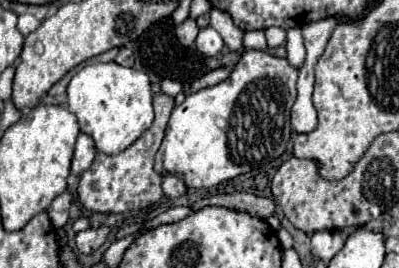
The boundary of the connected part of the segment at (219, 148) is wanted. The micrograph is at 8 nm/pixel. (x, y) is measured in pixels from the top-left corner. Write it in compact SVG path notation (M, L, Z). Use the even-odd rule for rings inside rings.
M245 51L227 81L197 93L189 93L185 101L173 109L165 139L155 155L155 171L159 175L179 175L189 189L209 189L241 173L247 173L253 167L277 159L291 139L289 113L297 97L295 83L297 71L285 59L265 51ZM277 115L283 115L283 125L275 121Z

